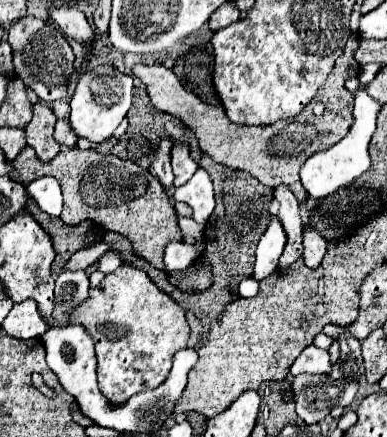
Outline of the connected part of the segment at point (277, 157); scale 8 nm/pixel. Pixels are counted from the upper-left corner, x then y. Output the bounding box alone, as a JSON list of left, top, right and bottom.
[132,32,360,204]

